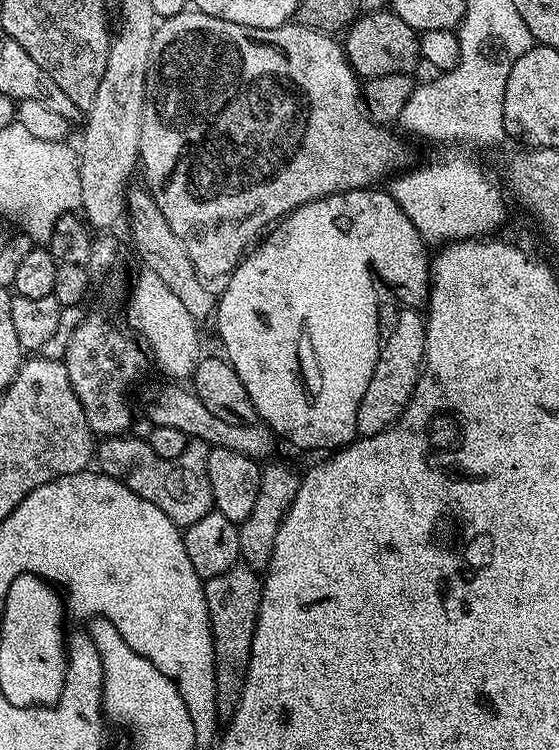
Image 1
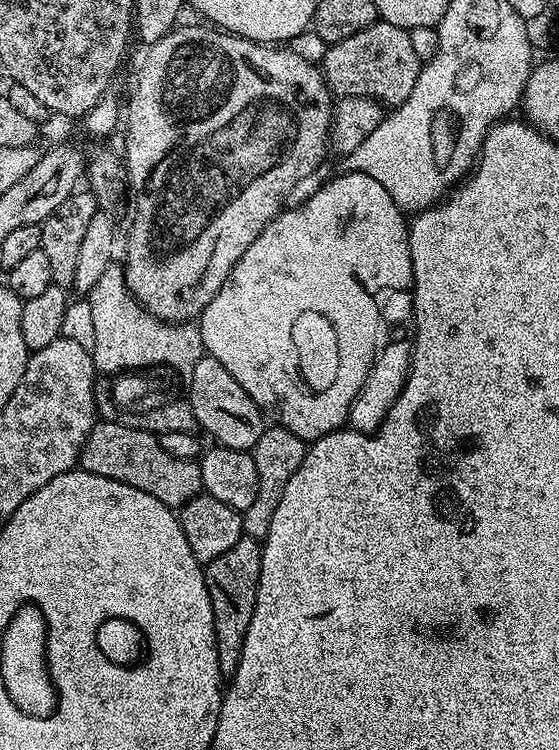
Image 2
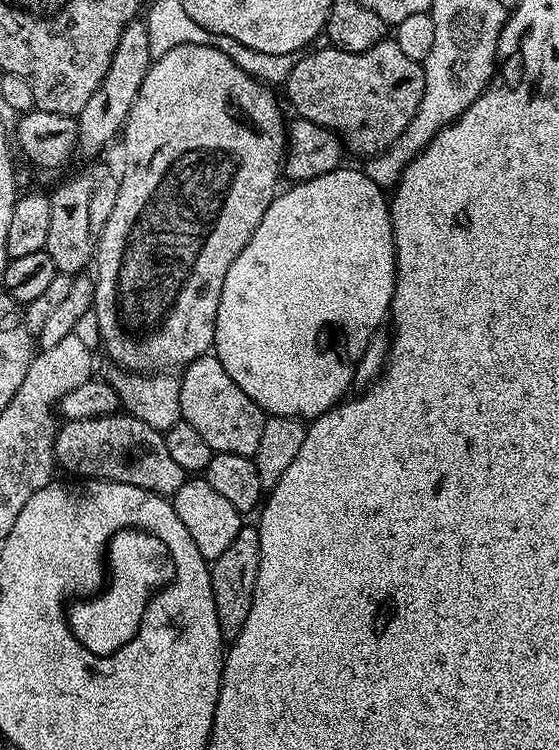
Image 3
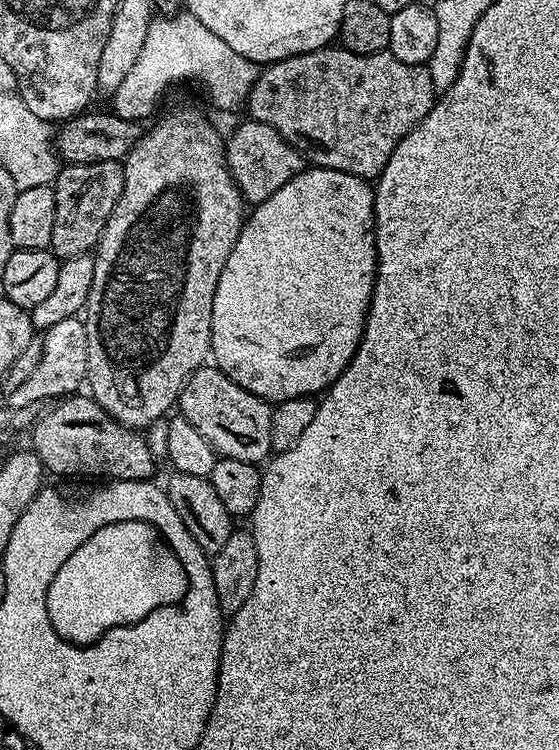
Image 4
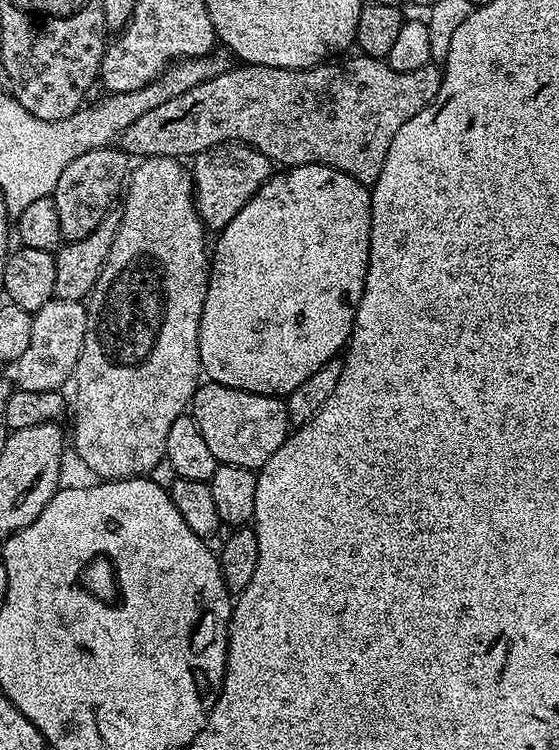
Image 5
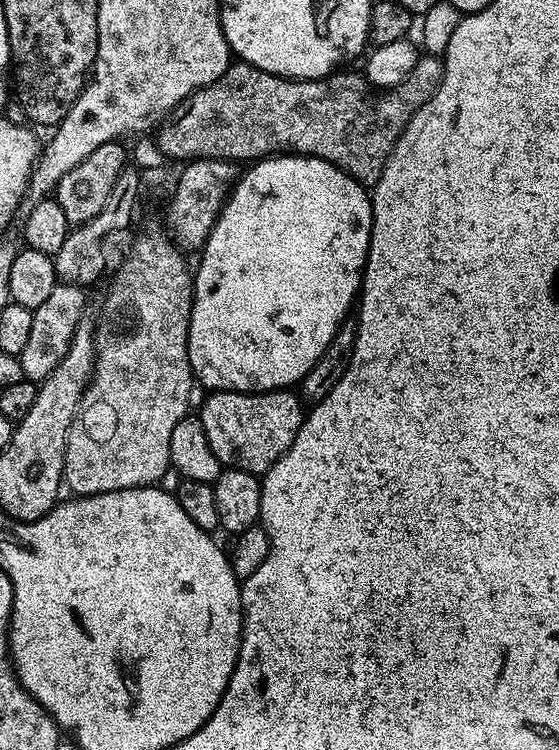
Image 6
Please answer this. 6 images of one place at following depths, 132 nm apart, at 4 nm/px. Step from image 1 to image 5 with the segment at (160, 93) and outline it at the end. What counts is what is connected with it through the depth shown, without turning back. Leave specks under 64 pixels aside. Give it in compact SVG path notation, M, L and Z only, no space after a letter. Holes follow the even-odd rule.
M150 156L139 161L140 164L131 169L130 175L126 181L126 191L122 196L122 205L119 209L120 225L118 226L118 234L114 238L114 246L110 246L110 254L106 258L106 266L102 270L102 274L98 278L98 282L92 288L92 294L86 301L88 309L88 321L86 322L86 338L82 346L82 354L78 358L78 366L74 377L74 385L76 384L76 421L72 424L72 432L70 428L70 444L76 447L76 452L80 455L80 460L93 472L93 477L103 478L104 480L131 480L133 476L147 477L154 466L158 465L160 459L165 457L166 450L166 434L170 434L170 426L174 426L174 418L185 415L189 411L192 403L192 396L196 393L196 389L202 380L202 369L200 366L200 323L202 322L202 310L206 302L206 290L208 289L208 269L210 267L210 240L204 237L206 233L206 225L200 215L197 197L194 195L194 177L187 167L184 168L179 159L175 156Z

